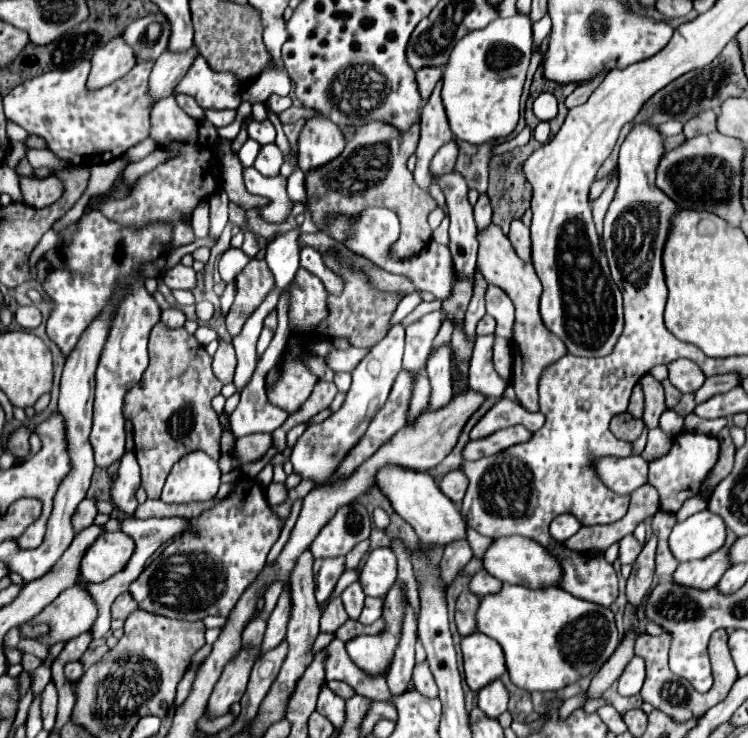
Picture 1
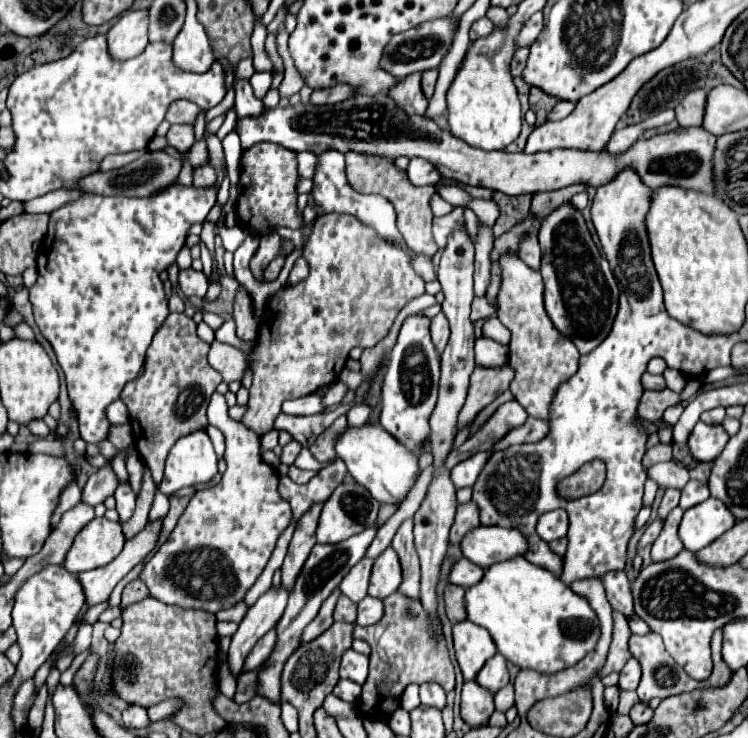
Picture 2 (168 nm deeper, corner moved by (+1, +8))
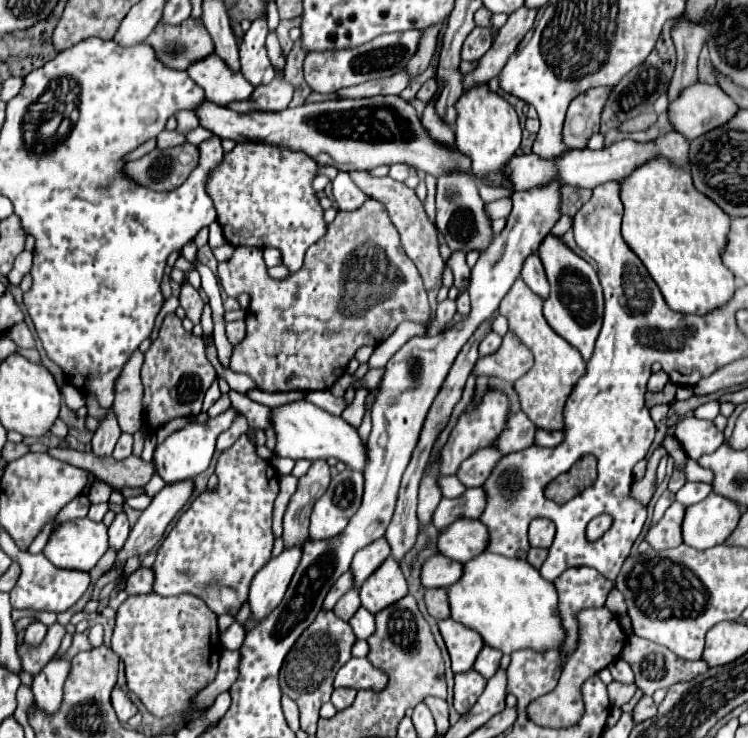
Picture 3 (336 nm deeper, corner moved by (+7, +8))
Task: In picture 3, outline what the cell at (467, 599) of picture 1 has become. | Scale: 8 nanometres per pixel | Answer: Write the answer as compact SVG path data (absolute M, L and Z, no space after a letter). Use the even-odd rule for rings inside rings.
M427 589L425 591L425 605L427 605L427 613L431 617L435 617L437 621L449 619L449 615L451 615L445 589Z

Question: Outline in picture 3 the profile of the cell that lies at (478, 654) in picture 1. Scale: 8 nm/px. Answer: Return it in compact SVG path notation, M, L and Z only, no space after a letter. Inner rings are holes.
M453 619L439 621L439 631L441 631L441 637L447 645L449 655L451 655L453 673L469 671L475 663L475 657L483 649L481 635L465 625L455 623Z

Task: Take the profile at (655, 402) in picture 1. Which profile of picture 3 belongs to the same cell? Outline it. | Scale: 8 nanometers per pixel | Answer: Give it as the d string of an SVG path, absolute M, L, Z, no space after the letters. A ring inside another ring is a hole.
M659 371L659 373L653 373L653 375L651 375L647 389L649 389L649 391L661 391L667 383L669 383L667 373L665 373L665 371Z

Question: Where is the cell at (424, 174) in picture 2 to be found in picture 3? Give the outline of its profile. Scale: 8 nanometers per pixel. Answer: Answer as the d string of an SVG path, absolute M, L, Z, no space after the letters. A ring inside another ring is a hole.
M395 163L389 167L389 177L393 177L395 181L405 181L409 175L413 175L413 167L405 165L405 163Z

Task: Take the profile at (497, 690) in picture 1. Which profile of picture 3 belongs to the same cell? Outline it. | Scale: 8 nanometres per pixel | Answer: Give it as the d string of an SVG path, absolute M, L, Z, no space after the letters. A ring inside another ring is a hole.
M485 645L485 647L481 649L481 653L477 655L477 661L475 661L473 669L475 669L477 673L481 673L485 679L489 679L489 677L495 675L495 671L497 671L497 667L499 667L499 663L501 663L501 657L503 657L501 651L497 651L495 647Z

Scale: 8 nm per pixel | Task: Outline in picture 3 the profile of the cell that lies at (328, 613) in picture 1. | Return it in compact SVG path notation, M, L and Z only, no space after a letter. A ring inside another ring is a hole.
M351 589L349 593L345 593L345 595L337 601L337 605L333 607L333 611L335 611L335 615L341 617L343 621L349 621L359 607L361 607L361 603L359 603L359 591L357 591L357 589Z

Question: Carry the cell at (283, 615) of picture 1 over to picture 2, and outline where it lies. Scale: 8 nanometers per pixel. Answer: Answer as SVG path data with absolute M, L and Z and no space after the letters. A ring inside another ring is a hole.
M273 627L271 631L267 631L267 633L257 641L257 645L253 647L251 655L247 657L247 671L263 665L263 663L269 659L267 655L271 655L275 643L277 643L277 633L275 633L275 627Z

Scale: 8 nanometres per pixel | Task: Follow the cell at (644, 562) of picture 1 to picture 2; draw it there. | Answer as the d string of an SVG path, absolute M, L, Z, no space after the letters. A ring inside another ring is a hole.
M667 489L665 491L665 495L661 499L661 505L657 509L657 517L659 519L665 519L669 515L669 511L679 503L679 495L681 495L681 491L677 491L677 489Z

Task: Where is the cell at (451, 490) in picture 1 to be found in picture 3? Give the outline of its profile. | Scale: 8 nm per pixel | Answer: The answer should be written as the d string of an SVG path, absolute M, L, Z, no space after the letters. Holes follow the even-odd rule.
M487 447L473 453L469 459L465 459L465 463L461 463L461 471L457 471L457 479L465 487L481 487L503 455L505 453L501 453L495 447Z

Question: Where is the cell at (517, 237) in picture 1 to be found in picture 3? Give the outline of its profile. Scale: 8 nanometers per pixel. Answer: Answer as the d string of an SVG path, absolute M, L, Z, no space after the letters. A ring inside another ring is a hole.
M535 253L533 257L529 257L529 259L525 259L521 279L523 279L525 285L527 285L531 291L535 291L535 295L539 295L543 301L549 297L549 281L547 281L547 277L545 277L543 263L541 263L541 259L539 259L537 253Z

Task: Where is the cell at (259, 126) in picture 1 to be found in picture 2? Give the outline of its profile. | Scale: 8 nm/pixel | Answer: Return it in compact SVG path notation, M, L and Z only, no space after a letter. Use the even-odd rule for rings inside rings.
M249 81L235 83L235 109L239 119L243 117L261 117L263 115L263 101L255 99Z

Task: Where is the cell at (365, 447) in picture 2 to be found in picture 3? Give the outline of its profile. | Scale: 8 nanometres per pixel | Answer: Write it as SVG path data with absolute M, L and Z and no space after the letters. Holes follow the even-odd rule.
M297 399L291 403L285 403L281 407L271 409L271 427L277 435L275 455L277 457L289 457L289 459L329 459L337 457L347 467L355 471L363 471L365 467L365 443L359 439L357 429L349 427L341 417L335 417L327 413L325 409L305 401Z

